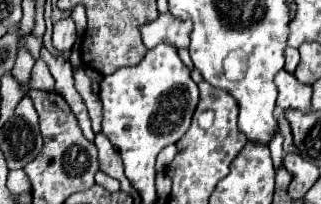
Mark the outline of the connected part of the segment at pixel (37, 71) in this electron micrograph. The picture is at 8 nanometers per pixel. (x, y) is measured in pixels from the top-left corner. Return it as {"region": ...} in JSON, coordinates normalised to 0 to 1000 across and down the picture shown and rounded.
{"region":[[[115,289],[109,319],[103,319],[103,348],[97,348],[97,387],[90,387],[84,436],[165,446],[165,426],[171,426],[171,387],[165,387],[165,368],[153,358],[146,319],[140,319],[128,289]]]}

